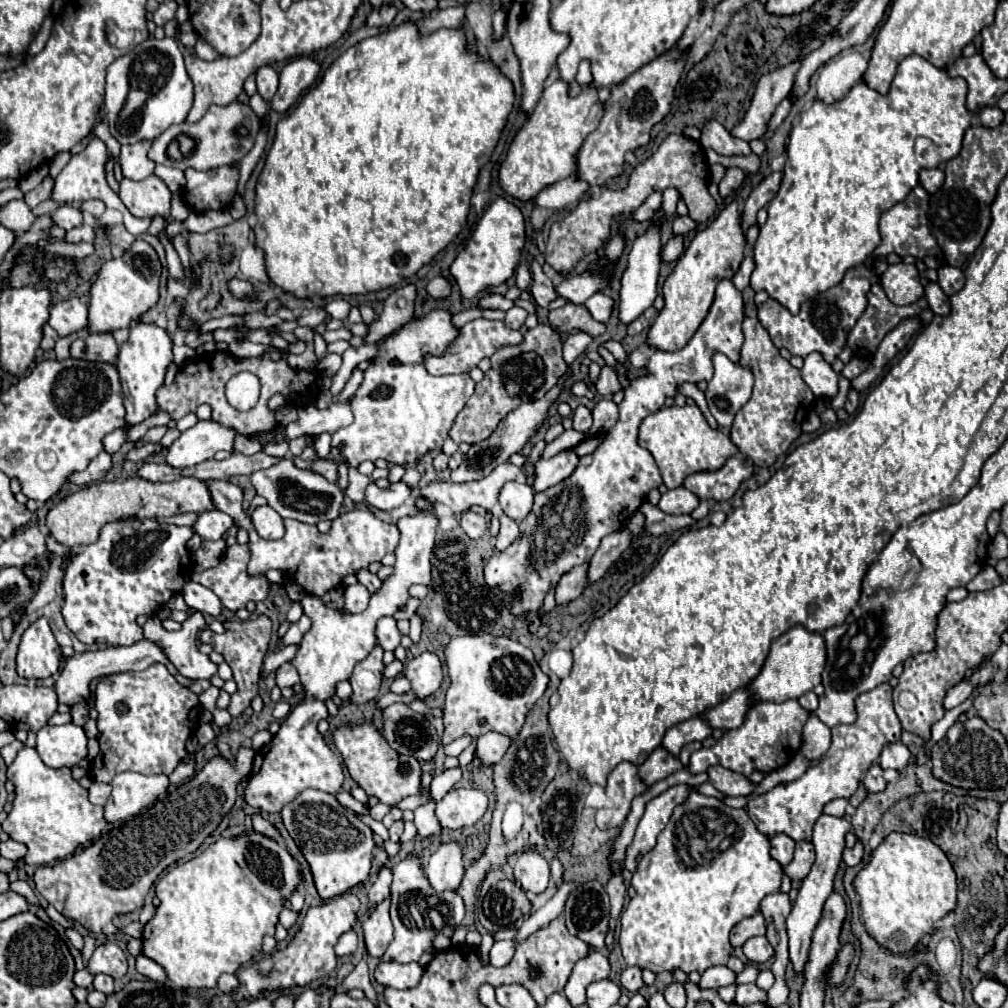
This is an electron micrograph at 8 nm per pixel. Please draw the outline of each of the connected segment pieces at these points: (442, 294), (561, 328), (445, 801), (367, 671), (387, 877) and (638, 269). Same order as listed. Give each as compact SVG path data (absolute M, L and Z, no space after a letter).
M435 277L427 285L427 295L433 299L447 299L451 295L451 281L445 277Z
M567 303L561 309L551 311L549 323L559 333L571 333L573 329L581 329L593 337L605 333L605 325L593 321L593 317L585 305L575 305L575 303Z
M457 787L437 801L437 817L441 827L461 829L475 825L487 811L489 799L481 789Z
M375 645L375 649L367 655L367 659L363 659L361 663L357 663L357 667L353 669L351 675L351 687L353 687L353 697L349 701L345 701L345 705L349 703L367 703L371 699L375 699L375 695L379 693L381 687L381 679L383 679L383 649L379 645Z
M381 867L377 881L369 889L369 901L371 905L377 905L389 897L389 887L391 887L391 869Z
M651 221L645 235L637 237L629 251L629 265L621 279L621 305L619 305L619 319L623 323L631 323L637 319L647 307L653 305L657 297L657 277L659 277L659 263L661 263L661 227Z

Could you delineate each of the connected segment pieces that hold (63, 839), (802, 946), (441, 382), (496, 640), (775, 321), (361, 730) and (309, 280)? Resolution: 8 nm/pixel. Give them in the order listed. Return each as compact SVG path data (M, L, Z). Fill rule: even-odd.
M23 747L17 753L7 769L7 779L15 785L15 801L1 827L11 839L27 845L27 855L23 857L27 865L37 867L65 859L79 845L93 841L107 825L103 819L103 807L89 803L87 789L73 779L71 769L47 767L31 747Z
M821 815L813 827L813 847L815 847L815 863L809 871L809 875L803 879L801 883L801 889L797 893L797 899L793 903L793 909L787 917L787 933L789 933L789 959L795 967L797 973L803 971L805 963L807 963L807 957L809 957L809 949L811 949L811 935L821 919L821 909L823 909L823 903L827 901L827 897L833 893L833 877L835 877L835 871L841 863L841 853L845 849L845 835L849 833L851 829L851 823L849 819L843 815L843 817L831 817L831 815Z
M433 309L423 317L413 317L379 345L377 355L363 373L363 383L349 403L355 421L339 429L331 443L343 451L353 467L365 459L375 461L379 457L391 465L415 467L421 455L435 449L441 451L457 413L475 389L475 381L467 373L433 377L425 371L425 355L443 355L459 335L451 317L447 309Z
M489 633L453 637L445 645L445 663L451 679L443 707L445 745L463 735L477 739L489 731L513 735L515 739L529 709L545 693L549 683L549 677L539 669L531 649L509 637Z
M861 263L861 265L851 267L845 273L841 283L815 295L813 299L807 299L801 305L797 315L789 313L789 309L785 309L775 299L767 299L763 305L757 307L759 323L769 331L775 347L779 347L779 349L785 347L791 355L799 355L799 357L807 357L809 353L819 351L827 363L833 363L833 359L843 349L849 331L855 327L857 319L861 317L861 313L867 307L867 291L871 287L869 277L871 277L869 265Z
M363 719L361 723L353 725L341 725L331 731L331 739L339 753L343 755L343 761L353 777L353 781L369 795L379 799L385 805L397 805L401 799L409 795L417 795L421 791L421 767L419 761L411 755L399 755L393 751L383 735L377 731L371 719Z
M413 19L403 21L401 25L387 29L375 37L367 37L357 45L341 53L325 71L323 79L315 89L309 89L299 107L295 107L287 117L277 123L275 141L267 153L263 173L257 183L255 215L257 225L253 229L255 243L265 251L267 275L283 291L293 293L295 297L307 295L357 295L393 287L403 279L415 275L423 265L427 265L439 251L443 251L465 227L469 213L469 199L477 183L479 169L491 159L491 153L499 141L501 129L507 123L507 117L513 109L515 91L513 83L499 71L499 67L485 59L477 49L467 49L467 39L461 29L439 29L429 35L419 33L419 25Z

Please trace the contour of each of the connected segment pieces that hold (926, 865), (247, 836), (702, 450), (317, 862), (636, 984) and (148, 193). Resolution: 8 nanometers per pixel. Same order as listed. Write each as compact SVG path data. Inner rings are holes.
M889 833L883 839L883 843L871 853L869 863L857 873L853 889L859 897L863 925L873 939L891 953L911 951L923 935L933 933L933 923L945 917L957 905L957 879L947 855L931 839L907 833Z
M253 831L241 833L237 839L219 839L157 881L155 893L161 899L161 905L157 907L155 917L143 927L143 955L159 963L169 981L181 989L213 989L217 987L221 973L235 973L261 951L263 937L275 933L279 911L301 881L299 863L283 845L269 837Z
M697 405L685 407L663 407L657 413L649 415L639 429L639 445L649 449L657 461L663 483L667 489L675 489L691 473L699 471L717 471L725 461L739 453L737 445L731 441L729 433L713 429Z
M307 789L281 811L289 835L307 859L317 893L323 901L337 897L369 877L373 857L373 831L349 809L341 807L335 795Z
M627 967L627 969L621 973L621 985L623 985L627 991L637 993L637 991L643 987L641 969L639 969L639 967Z
M157 175L141 181L123 179L119 197L135 217L169 217L171 191Z

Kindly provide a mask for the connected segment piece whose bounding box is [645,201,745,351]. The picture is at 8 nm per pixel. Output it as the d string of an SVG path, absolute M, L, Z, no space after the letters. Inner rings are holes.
M731 201L705 229L695 233L695 237L691 239L689 247L679 257L675 269L665 279L665 283L663 283L665 307L659 311L657 319L649 327L647 341L645 341L647 347L659 349L659 351L679 351L679 349L683 349L689 343L689 339L693 337L693 333L699 329L701 321L707 317L707 311L709 311L709 307L713 303L713 295L715 295L717 283L739 269L739 265L743 261L743 255L745 255L745 235L743 235L743 229L741 229L741 211L737 211L737 203Z

